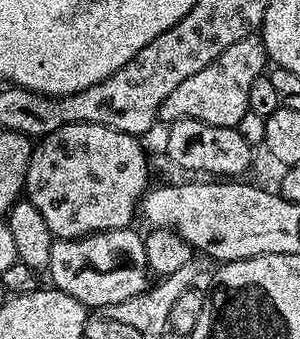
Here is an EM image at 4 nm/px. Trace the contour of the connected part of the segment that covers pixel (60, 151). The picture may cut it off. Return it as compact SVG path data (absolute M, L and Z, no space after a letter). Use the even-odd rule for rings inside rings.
M67 123L43 136L33 146L23 194L36 206L38 213L42 213L53 237L81 239L83 235L133 226L132 218L137 218L140 200L150 187L150 155L144 152L140 143L143 142L137 136L118 133L118 129L110 129L106 125Z

